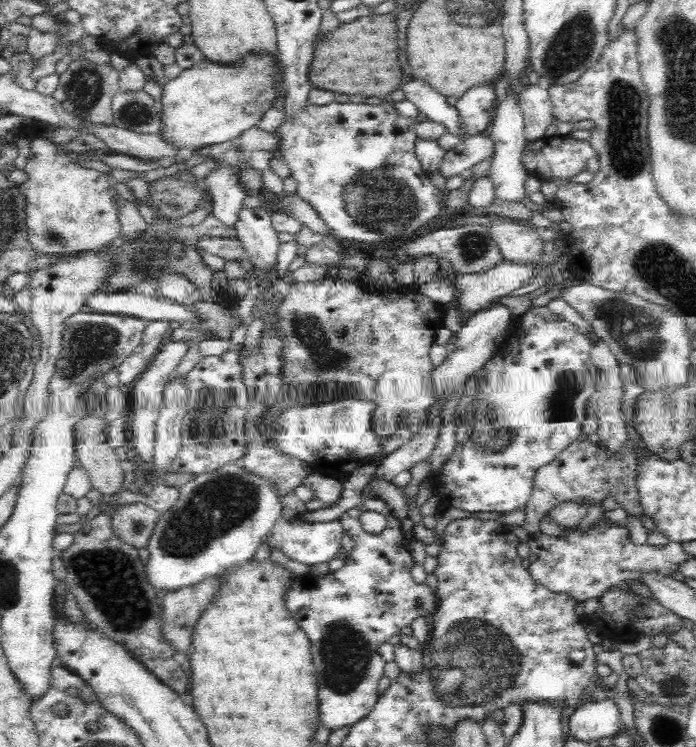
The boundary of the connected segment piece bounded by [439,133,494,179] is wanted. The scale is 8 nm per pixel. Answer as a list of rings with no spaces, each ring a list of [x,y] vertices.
[[[480,133],[460,140],[454,148],[445,151],[439,166],[440,172],[447,178],[459,176],[463,170],[480,164],[482,160],[490,160],[494,152],[494,141],[491,135]]]

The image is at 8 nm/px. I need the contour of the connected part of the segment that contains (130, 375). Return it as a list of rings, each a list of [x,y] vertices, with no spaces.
[[[169,321],[147,322],[140,344],[117,366],[119,384],[124,390],[128,391],[130,383],[147,369],[153,356],[159,352],[160,342],[168,328]]]

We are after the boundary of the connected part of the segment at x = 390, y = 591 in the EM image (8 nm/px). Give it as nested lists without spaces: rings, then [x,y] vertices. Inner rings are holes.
[[[372,498],[364,500],[362,506],[341,516],[345,538],[353,541],[353,549],[344,566],[326,575],[296,576],[292,588],[286,594],[286,606],[293,612],[293,618],[306,633],[311,642],[311,653],[318,685],[318,722],[334,731],[343,726],[352,727],[370,710],[379,696],[378,683],[384,676],[384,659],[378,654],[378,646],[384,644],[399,630],[411,625],[417,617],[428,619],[436,607],[437,597],[430,586],[415,584],[410,575],[414,566],[410,542],[405,538],[401,522],[396,519],[386,502]],[[372,510],[386,517],[386,528],[380,534],[365,532],[360,523],[360,514]]]

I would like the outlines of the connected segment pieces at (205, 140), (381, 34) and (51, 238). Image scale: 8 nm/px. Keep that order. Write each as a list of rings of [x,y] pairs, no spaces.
[[[250,55],[244,62],[232,66],[216,66],[204,60],[162,87],[158,135],[176,152],[187,155],[204,146],[235,142],[244,130],[256,126],[272,107],[278,96],[275,86],[279,78],[282,78],[280,64],[274,65],[270,55]]]
[[[392,14],[364,16],[340,26],[318,38],[310,66],[308,83],[312,89],[322,89],[338,94],[363,95],[368,100],[388,98],[398,89],[400,63],[398,63],[397,18]]]
[[[38,137],[31,142],[32,160],[24,170],[28,180],[18,185],[24,195],[26,239],[31,246],[49,257],[81,251],[100,250],[118,241],[118,209],[112,199],[108,173],[90,170],[61,155],[57,145]]]

